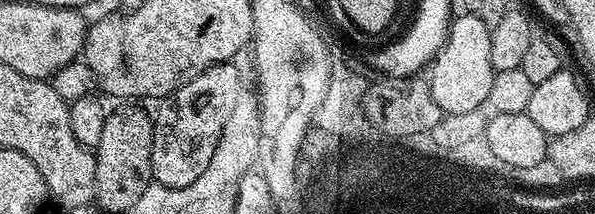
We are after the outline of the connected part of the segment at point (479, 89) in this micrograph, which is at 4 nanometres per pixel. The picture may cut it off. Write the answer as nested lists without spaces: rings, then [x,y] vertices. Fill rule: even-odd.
[[[455,16],[445,45],[429,66],[428,84],[432,99],[442,108],[443,114],[472,113],[486,105],[488,91],[492,91],[494,68],[492,67],[492,43],[490,30],[486,29],[479,16]]]

